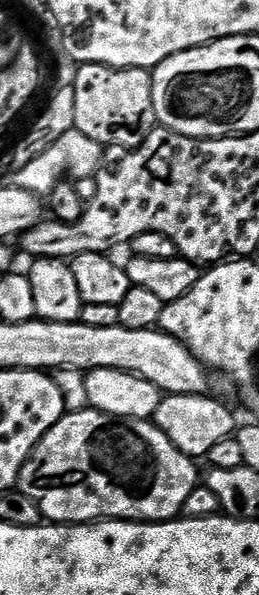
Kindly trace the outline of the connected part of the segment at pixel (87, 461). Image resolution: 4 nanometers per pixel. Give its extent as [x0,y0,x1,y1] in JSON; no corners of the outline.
[17,410,199,524]

